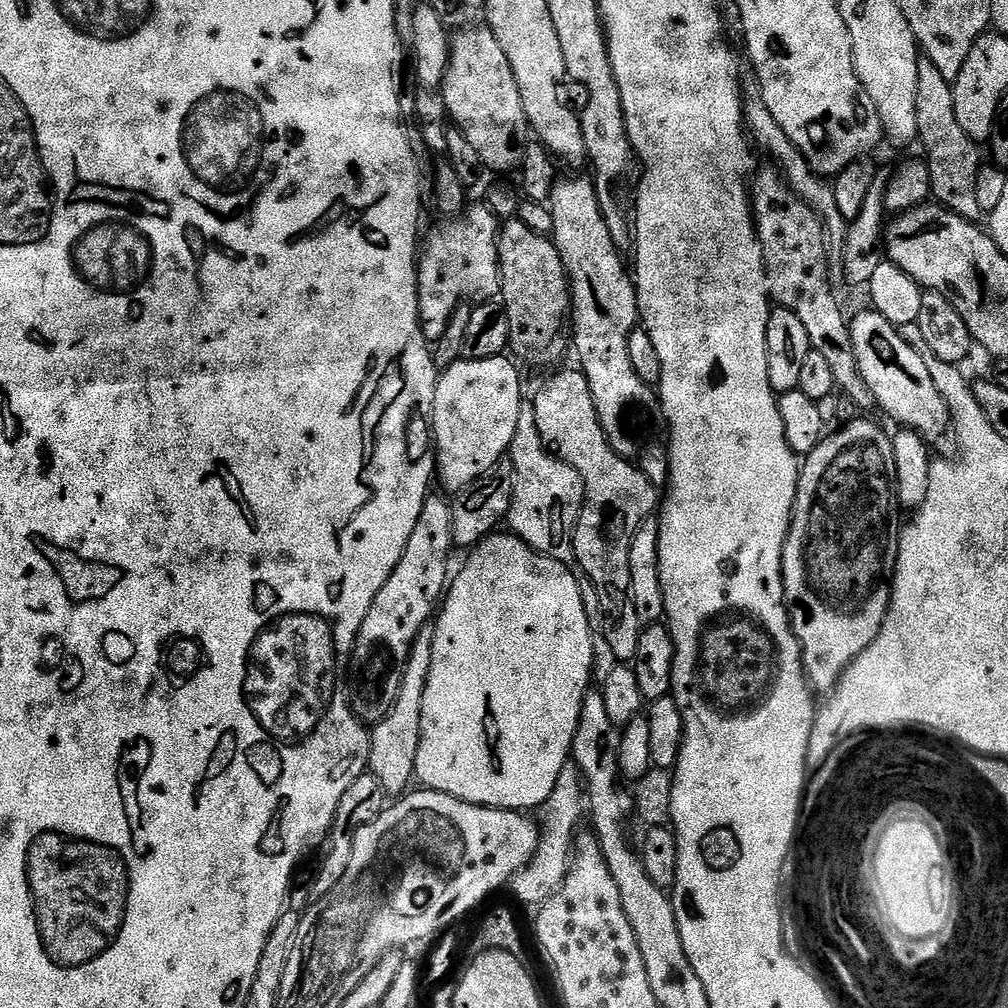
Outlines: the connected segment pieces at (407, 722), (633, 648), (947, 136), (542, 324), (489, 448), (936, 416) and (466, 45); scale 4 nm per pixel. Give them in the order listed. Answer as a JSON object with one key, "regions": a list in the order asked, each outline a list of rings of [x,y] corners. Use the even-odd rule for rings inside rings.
{"regions":[[[[425,626],[414,638],[414,646],[410,650],[410,658],[404,667],[404,677],[398,690],[398,698],[394,698],[394,706],[371,729],[372,745],[368,766],[371,775],[382,782],[385,793],[389,797],[399,798],[413,787],[418,758],[418,742],[422,734],[422,694],[426,694],[426,682],[430,678],[430,658],[434,646],[434,631]]],[[[560,372],[552,376],[540,388],[540,393],[532,400],[534,418],[538,422],[538,434],[551,451],[565,460],[571,468],[578,470],[584,483],[584,505],[576,519],[572,533],[572,551],[575,563],[580,563],[579,571],[594,586],[598,602],[608,608],[608,629],[603,633],[610,650],[614,650],[617,661],[635,661],[642,625],[635,608],[632,607],[632,583],[630,582],[630,546],[638,526],[658,508],[658,489],[642,474],[642,470],[629,457],[619,456],[610,446],[602,426],[598,422],[598,410],[594,410],[594,398],[590,394],[590,382],[586,382],[583,372]]],[[[923,58],[918,62],[918,100],[916,102],[916,114],[918,116],[918,144],[919,147],[924,147],[922,156],[930,170],[932,196],[934,197],[935,203],[943,204],[944,207],[962,218],[973,222],[979,221],[982,213],[978,206],[976,183],[978,182],[978,174],[982,167],[982,159],[980,160],[980,152],[976,149],[979,148],[977,141],[971,140],[966,134],[966,130],[962,130],[962,126],[958,126],[958,116],[954,114],[952,81],[942,78],[942,74],[935,68],[934,62]]],[[[517,218],[505,219],[500,225],[500,241],[498,242],[498,258],[500,259],[500,296],[508,321],[510,322],[511,351],[517,352],[528,364],[548,364],[556,360],[564,352],[564,340],[560,331],[565,328],[570,316],[570,285],[568,272],[564,268],[562,258],[556,245],[547,235],[536,233]]],[[[507,355],[485,360],[459,360],[454,366],[439,373],[432,407],[432,439],[436,454],[438,484],[448,494],[469,488],[478,478],[487,476],[511,449],[514,430],[518,430],[520,413],[520,372],[508,361]]],[[[874,310],[867,311],[860,316],[853,315],[850,327],[859,370],[866,378],[866,386],[870,386],[870,394],[874,394],[876,408],[890,419],[897,420],[897,425],[912,429],[929,442],[942,439],[948,428],[950,432],[952,413],[948,411],[948,404],[938,386],[934,386],[934,378],[930,378],[926,370],[922,354],[902,340],[895,324],[886,322],[886,318]]],[[[473,26],[452,36],[452,57],[442,95],[451,123],[478,150],[481,165],[487,171],[515,173],[530,143],[530,129],[514,70],[510,70],[510,58],[498,46],[491,28]]]]}

